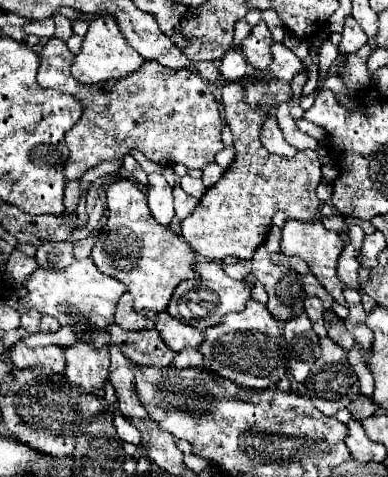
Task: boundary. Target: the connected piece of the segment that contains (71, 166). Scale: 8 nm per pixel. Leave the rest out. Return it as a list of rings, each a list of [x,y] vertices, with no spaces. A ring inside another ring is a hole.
[[[51,37],[49,43],[41,53],[41,67],[37,73],[37,81],[41,87],[53,87],[61,93],[69,93],[79,99],[89,99],[89,105],[83,105],[83,117],[77,121],[75,127],[71,127],[65,133],[65,141],[69,147],[69,159],[65,163],[65,179],[75,181],[81,179],[81,175],[103,163],[103,161],[115,161],[121,159],[125,153],[131,149],[141,151],[149,161],[171,167],[171,163],[183,163],[189,169],[201,169],[205,163],[215,161],[215,153],[221,151],[225,145],[221,141],[221,129],[223,121],[219,117],[219,103],[215,101],[211,93],[211,85],[201,79],[197,73],[191,69],[181,69],[173,71],[157,61],[145,61],[139,71],[133,73],[133,77],[127,77],[123,81],[105,81],[105,83],[95,83],[95,85],[83,85],[73,79],[71,75],[71,65],[75,55],[67,49],[65,41],[59,41],[57,37]]]

